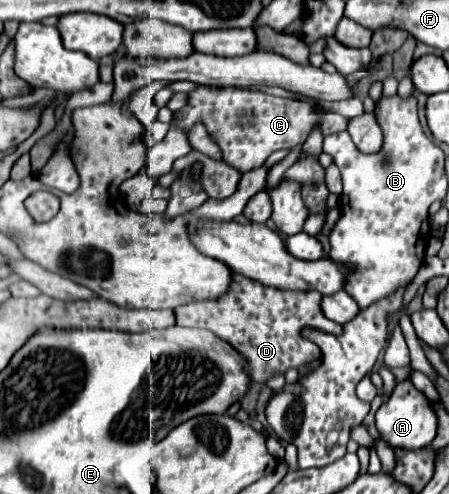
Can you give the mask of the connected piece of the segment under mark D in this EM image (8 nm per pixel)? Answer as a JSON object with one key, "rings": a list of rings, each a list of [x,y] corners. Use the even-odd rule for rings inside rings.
{"rings":[[[234,275],[230,289],[222,297],[180,305],[174,309],[174,313],[180,327],[208,329],[236,347],[236,351],[240,351],[248,363],[248,373],[252,375],[254,387],[258,387],[258,383],[264,385],[276,373],[284,375],[292,367],[298,369],[300,365],[320,359],[322,351],[318,345],[300,337],[300,329],[304,325],[318,327],[334,335],[342,333],[342,325],[324,317],[320,301],[322,297],[316,295],[316,291],[308,291],[308,295],[300,295],[300,291],[276,291],[244,275]],[[258,319],[268,323],[258,323]]]}

